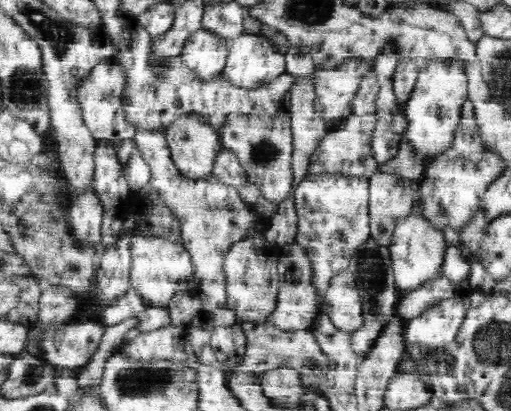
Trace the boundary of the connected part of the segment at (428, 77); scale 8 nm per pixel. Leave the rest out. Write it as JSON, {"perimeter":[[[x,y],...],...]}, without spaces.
{"perimeter":[[[435,59],[428,60],[426,66],[421,69],[416,77],[408,100],[401,104],[402,116],[406,119],[405,131],[403,131],[401,144],[405,143],[406,147],[412,149],[412,152],[420,161],[425,164],[432,164],[440,155],[447,153],[449,147],[453,145],[453,139],[458,130],[462,130],[459,122],[461,121],[461,109],[463,103],[467,101],[469,87],[467,86],[467,76],[464,67],[455,59]]]}

